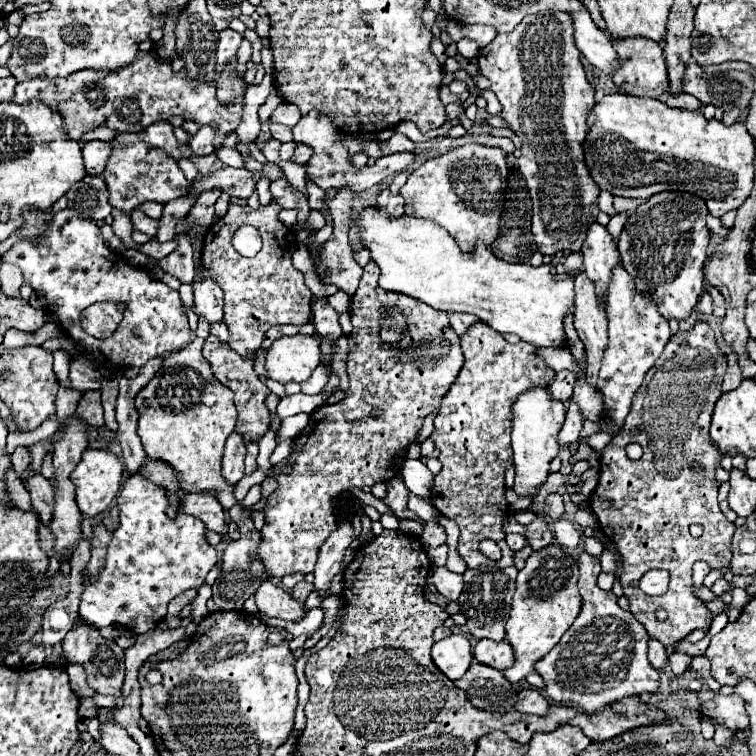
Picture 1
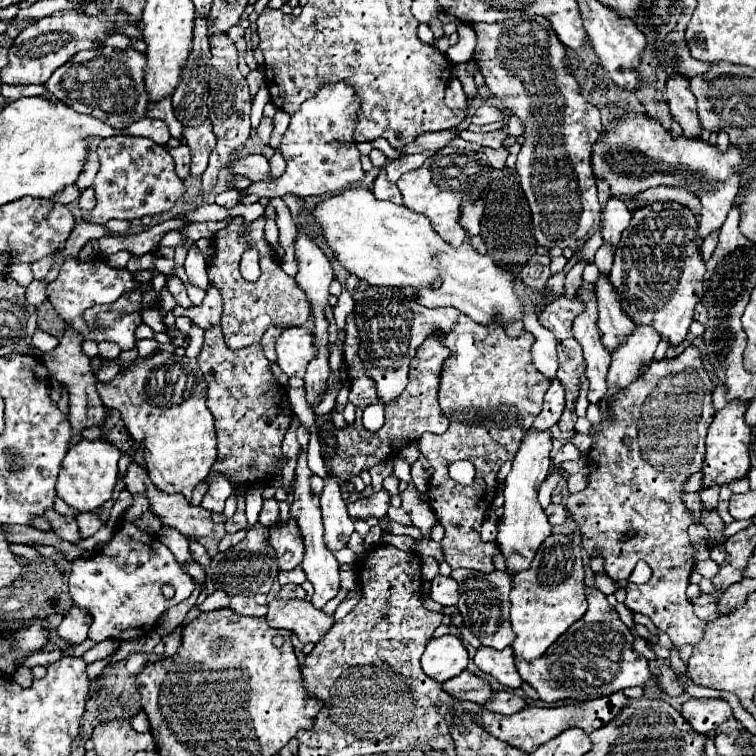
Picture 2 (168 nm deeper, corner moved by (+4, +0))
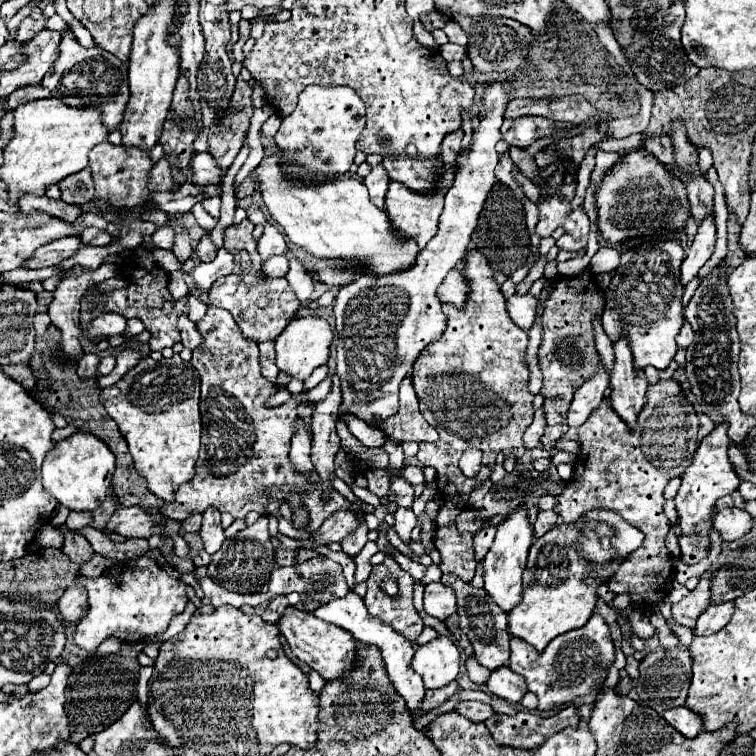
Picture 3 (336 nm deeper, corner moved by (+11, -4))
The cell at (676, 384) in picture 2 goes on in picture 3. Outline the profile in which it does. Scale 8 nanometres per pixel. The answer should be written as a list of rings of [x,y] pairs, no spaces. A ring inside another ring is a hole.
[[[659,381],[647,389],[647,405],[633,431],[613,413],[609,399],[579,427],[581,453],[571,481],[567,481],[563,495],[557,497],[559,515],[563,523],[575,523],[589,509],[607,507],[645,533],[643,547],[631,553],[607,583],[613,593],[627,593],[639,607],[661,603],[673,583],[673,559],[665,547],[669,519],[663,515],[663,489],[669,479],[681,477],[691,465],[697,449],[697,429],[699,417],[683,397],[677,381]]]

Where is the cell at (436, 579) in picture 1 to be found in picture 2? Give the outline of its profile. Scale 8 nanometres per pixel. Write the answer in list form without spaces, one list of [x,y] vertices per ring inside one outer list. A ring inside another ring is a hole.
[[[438,575],[434,581],[432,581],[432,591],[430,591],[430,597],[440,603],[440,605],[456,605],[458,603],[458,583],[452,579],[452,577],[444,577],[444,575]]]

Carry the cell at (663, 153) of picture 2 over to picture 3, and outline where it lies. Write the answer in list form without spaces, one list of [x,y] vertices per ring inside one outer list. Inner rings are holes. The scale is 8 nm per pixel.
[[[707,217],[699,225],[699,233],[693,245],[687,249],[687,255],[681,263],[681,283],[683,285],[687,285],[697,275],[697,271],[713,255],[713,249],[715,249],[715,223],[713,223],[713,217]]]

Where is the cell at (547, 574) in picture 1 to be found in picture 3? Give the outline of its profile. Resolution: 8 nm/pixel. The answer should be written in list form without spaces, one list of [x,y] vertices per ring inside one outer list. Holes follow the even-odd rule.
[[[557,525],[553,527],[549,533],[545,533],[541,539],[537,539],[529,553],[545,553],[545,583],[539,583],[537,579],[533,581],[525,581],[523,583],[523,601],[515,607],[515,611],[509,613],[509,633],[513,633],[515,637],[527,641],[529,645],[533,645],[539,653],[549,645],[549,641],[553,641],[557,635],[567,633],[571,629],[579,629],[583,627],[589,617],[593,615],[595,603],[597,603],[597,587],[603,585],[609,577],[612,577],[619,568],[619,553],[618,558],[607,565],[599,565],[597,563],[589,563],[583,561],[583,557],[577,553],[575,549],[575,537],[577,531],[569,531],[571,525]]]

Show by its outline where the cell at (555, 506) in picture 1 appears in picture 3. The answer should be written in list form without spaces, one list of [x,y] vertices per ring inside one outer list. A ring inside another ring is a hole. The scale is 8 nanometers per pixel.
[[[539,511],[537,523],[535,523],[535,537],[543,537],[549,529],[557,525],[557,513],[555,511]]]

